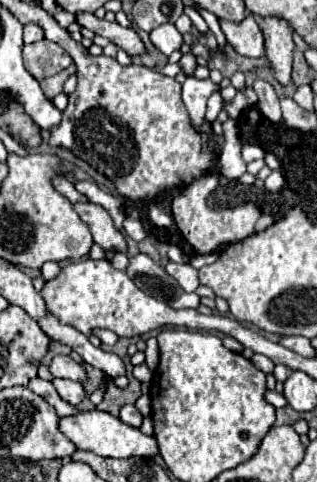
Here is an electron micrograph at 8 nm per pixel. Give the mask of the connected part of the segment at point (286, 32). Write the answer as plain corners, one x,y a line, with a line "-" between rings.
264,17
260,19
260,29
264,33
264,49
270,69
280,85
290,83
290,69
292,69
292,27
280,17

